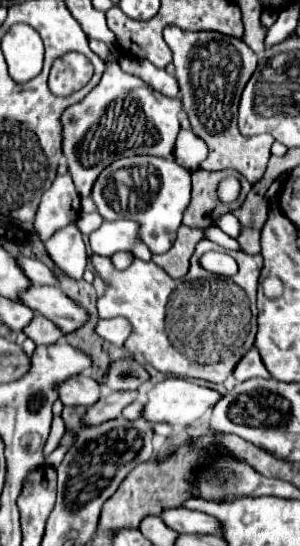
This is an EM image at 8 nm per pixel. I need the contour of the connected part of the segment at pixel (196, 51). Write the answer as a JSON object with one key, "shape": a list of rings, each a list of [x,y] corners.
{"shape":[[[167,26],[163,36],[173,52],[175,78],[181,88],[181,102],[191,122],[191,130],[209,148],[209,156],[201,162],[201,168],[211,172],[231,168],[255,184],[267,168],[271,156],[269,148],[275,140],[271,134],[251,138],[241,136],[235,114],[241,92],[257,68],[257,54],[243,40],[217,32],[187,32],[179,30],[177,26]]]}

